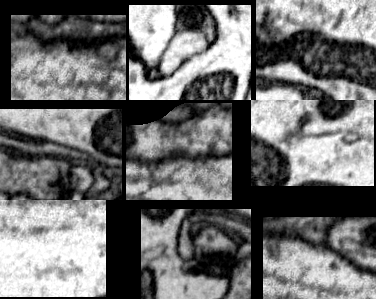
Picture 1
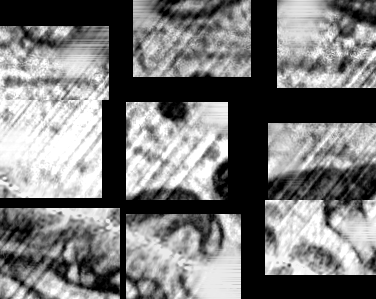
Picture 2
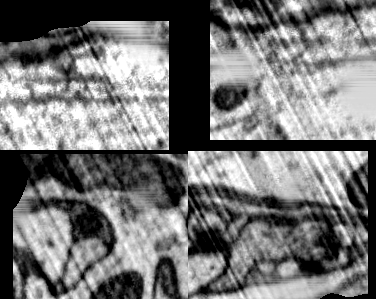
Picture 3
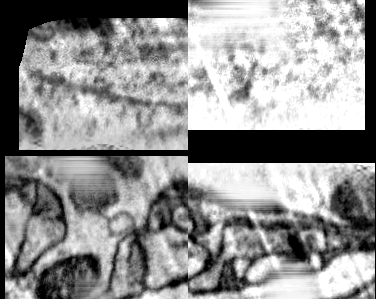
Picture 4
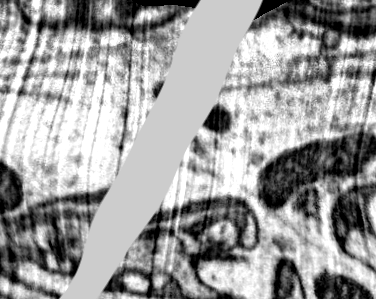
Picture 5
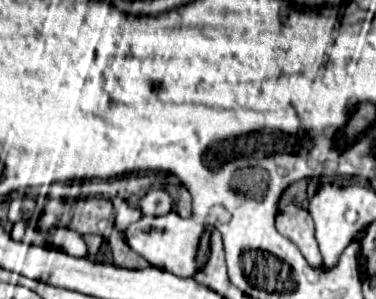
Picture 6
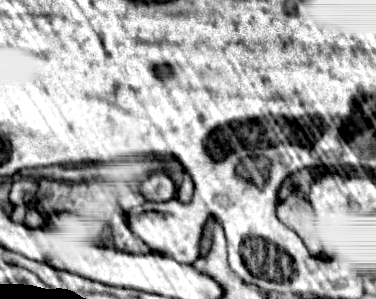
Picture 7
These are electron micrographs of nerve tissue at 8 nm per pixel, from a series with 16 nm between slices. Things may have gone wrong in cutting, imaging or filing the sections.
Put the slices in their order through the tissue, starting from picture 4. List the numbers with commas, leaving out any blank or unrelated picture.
4, 6, 7, 2, 5, 3, 1

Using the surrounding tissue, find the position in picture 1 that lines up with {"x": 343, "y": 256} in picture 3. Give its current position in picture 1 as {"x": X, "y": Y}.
{"x": 76, "y": 199}

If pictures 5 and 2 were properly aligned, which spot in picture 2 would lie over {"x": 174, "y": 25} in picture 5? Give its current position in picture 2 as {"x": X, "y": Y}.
{"x": 217, "y": 17}

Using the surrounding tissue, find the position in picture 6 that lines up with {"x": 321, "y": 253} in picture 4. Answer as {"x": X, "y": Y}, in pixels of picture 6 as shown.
{"x": 13, "y": 222}

